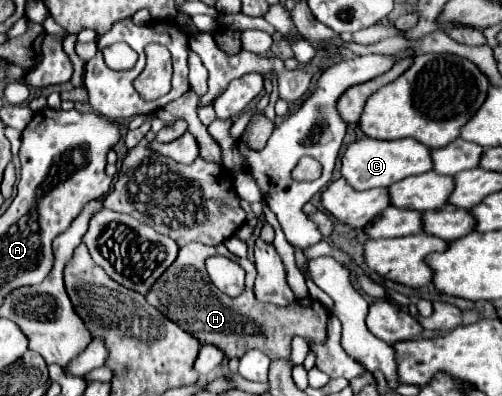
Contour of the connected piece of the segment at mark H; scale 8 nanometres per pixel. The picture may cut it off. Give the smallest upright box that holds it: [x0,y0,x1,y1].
[146,243,328,361]

